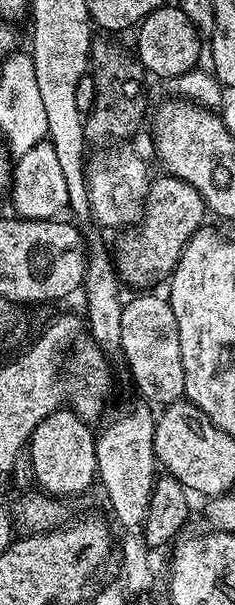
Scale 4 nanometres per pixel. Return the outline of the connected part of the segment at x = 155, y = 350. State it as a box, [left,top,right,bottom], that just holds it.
[120,293,185,405]

